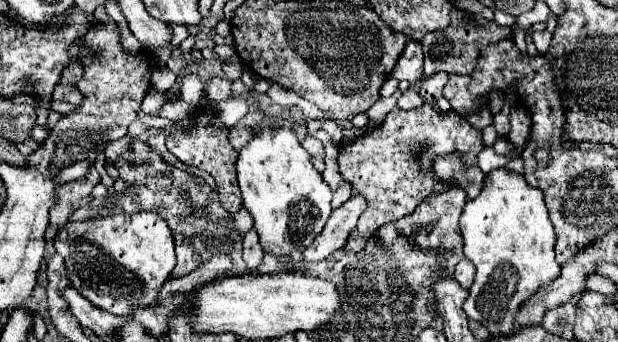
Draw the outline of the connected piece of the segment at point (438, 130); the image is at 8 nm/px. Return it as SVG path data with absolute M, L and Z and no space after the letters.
M427 103L411 111L395 107L379 127L353 141L343 141L337 157L339 173L351 185L353 193L359 193L367 199L367 209L359 217L357 227L351 231L345 251L363 251L381 225L405 217L407 207L417 207L429 195L457 185L455 179L445 181L437 177L433 171L435 159L457 155L463 167L469 169L471 165L477 165L477 155L481 149L483 139L479 129L473 129L455 111L441 113L437 107Z

